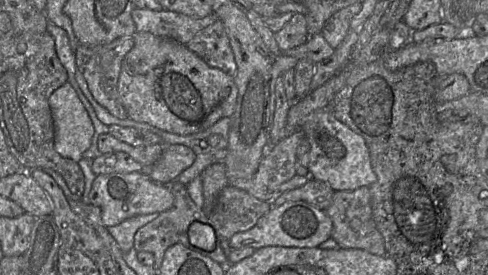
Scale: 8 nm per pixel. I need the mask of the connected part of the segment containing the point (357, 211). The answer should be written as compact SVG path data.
M370 187L334 192L332 202L325 212L332 220L332 237L340 248L361 249L377 256L386 255L384 239L373 218Z

